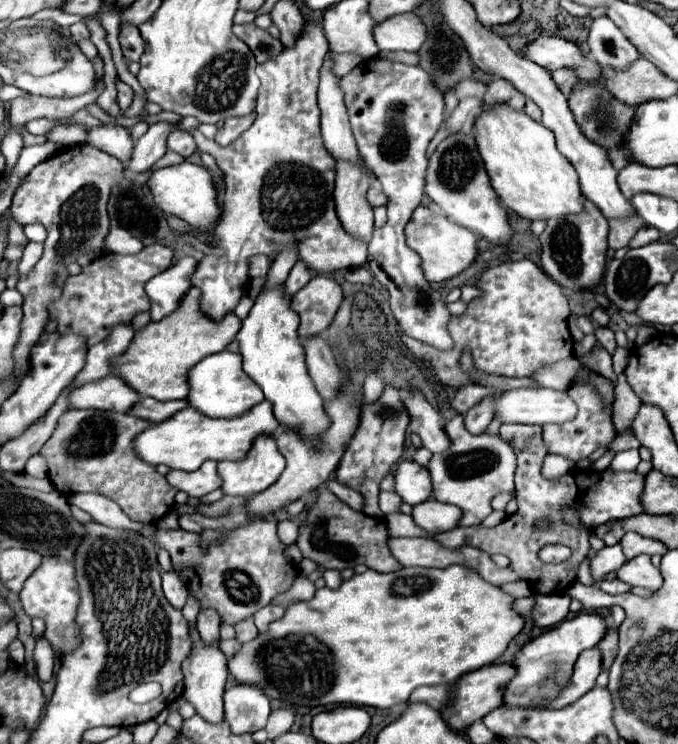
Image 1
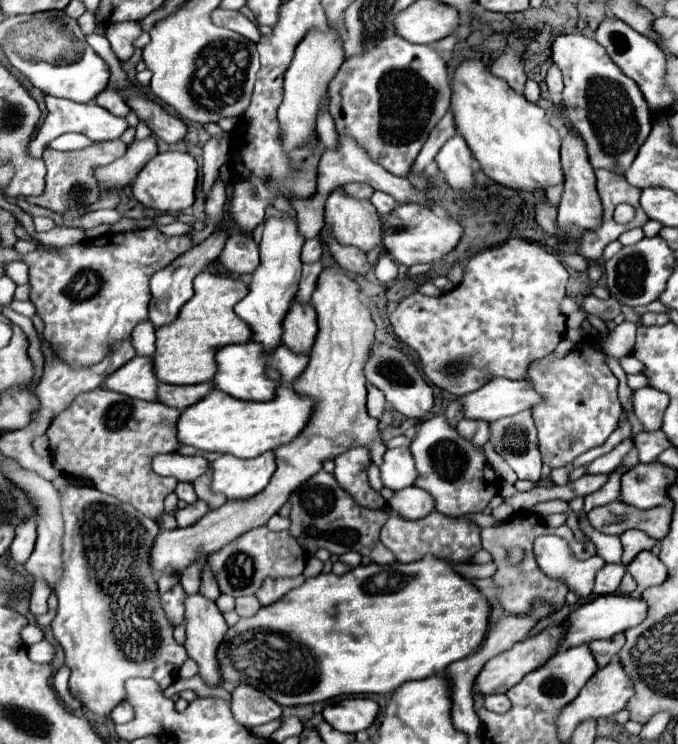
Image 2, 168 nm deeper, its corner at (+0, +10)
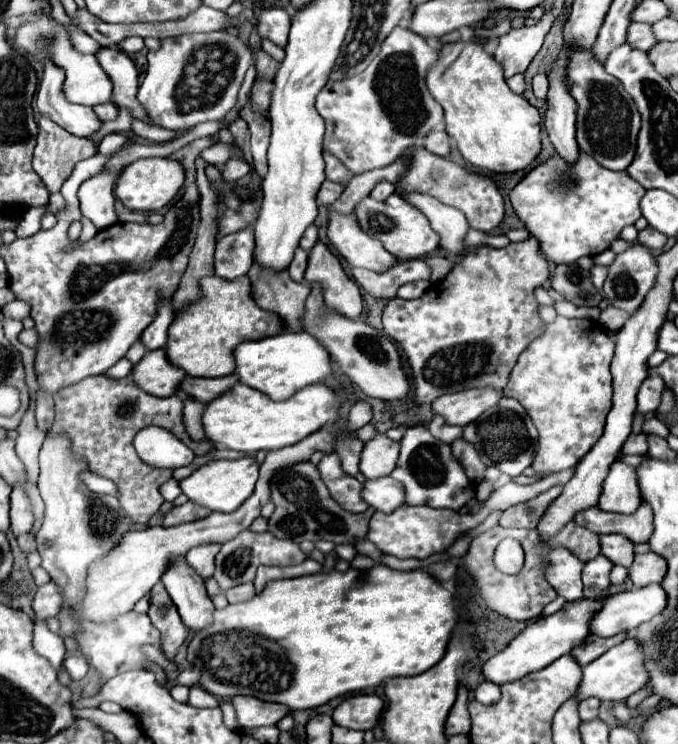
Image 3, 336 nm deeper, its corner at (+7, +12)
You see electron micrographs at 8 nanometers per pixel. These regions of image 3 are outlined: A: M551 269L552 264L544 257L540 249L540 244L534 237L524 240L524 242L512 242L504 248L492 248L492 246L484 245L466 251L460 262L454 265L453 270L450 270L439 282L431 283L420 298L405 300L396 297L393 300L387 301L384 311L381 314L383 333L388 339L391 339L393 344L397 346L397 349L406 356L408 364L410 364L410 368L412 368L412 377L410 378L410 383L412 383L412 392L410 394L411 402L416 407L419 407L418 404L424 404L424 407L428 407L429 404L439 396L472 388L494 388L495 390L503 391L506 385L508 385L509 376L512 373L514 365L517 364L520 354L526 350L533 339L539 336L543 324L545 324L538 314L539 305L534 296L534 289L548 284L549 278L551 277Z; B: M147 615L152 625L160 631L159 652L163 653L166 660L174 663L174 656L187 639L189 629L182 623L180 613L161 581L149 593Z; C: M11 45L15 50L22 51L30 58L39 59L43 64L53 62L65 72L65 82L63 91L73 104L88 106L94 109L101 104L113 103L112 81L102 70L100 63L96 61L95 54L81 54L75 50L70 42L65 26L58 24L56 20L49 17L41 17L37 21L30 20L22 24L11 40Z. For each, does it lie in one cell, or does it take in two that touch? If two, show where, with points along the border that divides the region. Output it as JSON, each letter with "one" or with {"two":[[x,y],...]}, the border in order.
{"A":"one","B":"one","C":"one"}

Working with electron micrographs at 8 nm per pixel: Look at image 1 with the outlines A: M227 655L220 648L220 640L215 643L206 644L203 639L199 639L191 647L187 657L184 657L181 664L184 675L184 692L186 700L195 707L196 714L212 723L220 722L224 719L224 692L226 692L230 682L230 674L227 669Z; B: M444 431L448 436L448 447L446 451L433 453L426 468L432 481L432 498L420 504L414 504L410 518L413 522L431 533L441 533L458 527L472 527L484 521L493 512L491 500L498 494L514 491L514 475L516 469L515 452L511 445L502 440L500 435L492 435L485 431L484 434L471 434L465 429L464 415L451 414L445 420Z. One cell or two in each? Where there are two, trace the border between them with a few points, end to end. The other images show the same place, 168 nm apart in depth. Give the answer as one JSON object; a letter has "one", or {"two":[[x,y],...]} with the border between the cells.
{"A":"one","B":{"two":[[432,497],[444,503],[454,504],[459,509],[458,526]]}}

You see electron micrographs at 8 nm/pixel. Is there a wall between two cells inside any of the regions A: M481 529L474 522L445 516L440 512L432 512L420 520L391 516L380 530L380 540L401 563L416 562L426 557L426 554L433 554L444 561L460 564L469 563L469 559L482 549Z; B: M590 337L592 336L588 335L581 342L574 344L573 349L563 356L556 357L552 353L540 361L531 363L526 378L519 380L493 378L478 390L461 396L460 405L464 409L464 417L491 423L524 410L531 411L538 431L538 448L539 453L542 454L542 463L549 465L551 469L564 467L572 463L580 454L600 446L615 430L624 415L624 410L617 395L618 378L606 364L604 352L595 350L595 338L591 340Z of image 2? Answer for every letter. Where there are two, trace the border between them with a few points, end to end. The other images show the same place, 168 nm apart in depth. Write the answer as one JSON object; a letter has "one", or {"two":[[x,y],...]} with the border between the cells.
{"A":"one","B":{"two":[[526,377],[541,397],[541,400],[530,410]]}}

